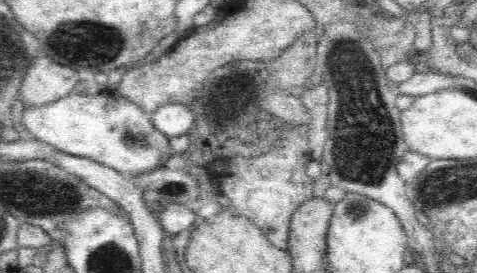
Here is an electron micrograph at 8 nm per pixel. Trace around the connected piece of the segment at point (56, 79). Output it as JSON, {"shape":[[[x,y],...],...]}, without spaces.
{"shape":[[[37,54],[25,70],[17,99],[27,105],[40,105],[59,100],[75,90],[83,75],[63,66],[45,54]]]}

